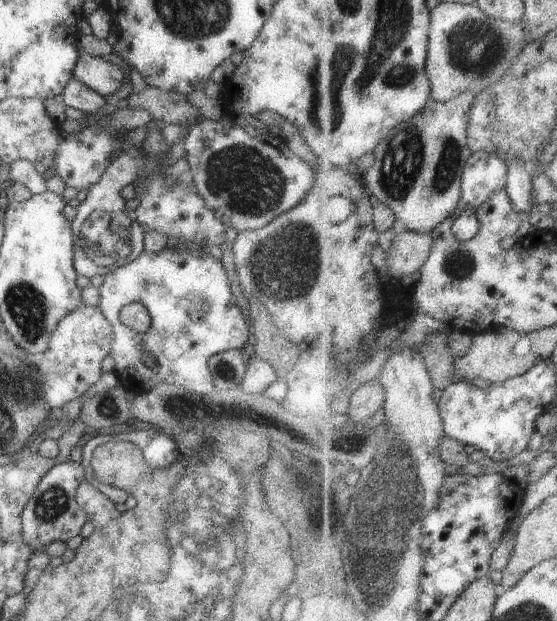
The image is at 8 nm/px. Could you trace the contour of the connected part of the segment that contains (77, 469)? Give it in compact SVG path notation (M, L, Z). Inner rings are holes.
M69 460L57 463L43 473L19 516L22 539L31 550L41 549L56 540L65 542L79 534L87 520L83 509L75 502L75 491L84 478L83 467Z

